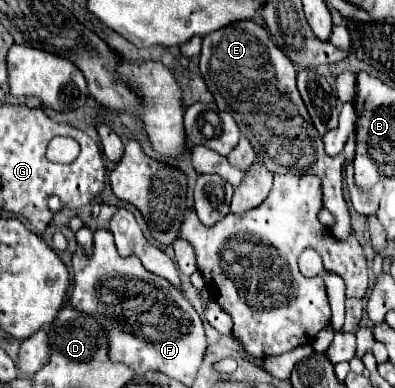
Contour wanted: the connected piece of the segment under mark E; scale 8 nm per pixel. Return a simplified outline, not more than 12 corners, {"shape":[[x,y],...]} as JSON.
{"shape":[[266,30],[204,36],[200,72],[270,172],[322,180],[330,232],[350,238],[342,170]]}

